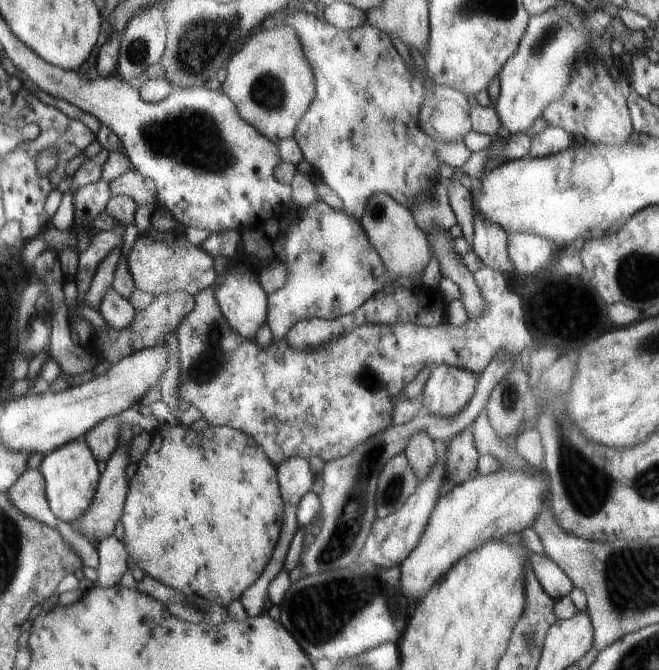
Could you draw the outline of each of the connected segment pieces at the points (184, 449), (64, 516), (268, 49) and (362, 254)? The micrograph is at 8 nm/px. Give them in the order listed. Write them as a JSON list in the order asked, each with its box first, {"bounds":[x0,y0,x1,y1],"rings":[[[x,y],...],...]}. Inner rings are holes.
[{"bounds":[121,423,285,610],"rings":[[[178,423],[178,428],[174,428],[174,432],[172,432],[176,436],[172,436],[170,440],[160,436],[160,432],[161,430],[156,430],[152,433],[150,447],[138,463],[136,473],[129,480],[131,488],[128,489],[127,504],[124,509],[124,516],[121,519],[122,526],[124,526],[127,553],[132,556],[135,564],[144,570],[146,576],[156,578],[162,584],[172,586],[174,590],[182,592],[188,598],[188,602],[192,606],[196,606],[198,610],[206,610],[214,602],[218,606],[228,606],[232,600],[240,598],[244,594],[244,590],[258,580],[258,576],[264,572],[266,564],[270,562],[270,556],[274,554],[279,541],[280,528],[283,528],[285,520],[285,498],[281,494],[276,468],[268,460],[264,450],[248,434],[244,434],[236,428],[211,425],[200,432],[194,432],[190,426],[184,428],[183,424]]]},{"bounds":[41,440,101,524],"rings":[[[84,440],[71,442],[46,456],[41,469],[47,478],[47,493],[52,510],[62,521],[75,524],[90,508],[101,480],[91,448]]]},{"bounds":[220,26,316,143],"rings":[[[287,26],[252,32],[226,66],[228,78],[220,90],[240,106],[240,114],[248,118],[246,121],[262,130],[273,143],[293,139],[316,94],[315,74],[296,30]]]},{"bounds":[268,200,394,342],"rings":[[[318,200],[309,208],[299,210],[298,214],[299,218],[290,224],[290,229],[285,232],[281,240],[284,250],[284,258],[281,260],[287,268],[286,282],[269,298],[268,326],[276,342],[282,341],[300,321],[312,317],[334,320],[354,312],[360,305],[366,304],[371,297],[379,293],[386,284],[394,281],[387,272],[379,251],[368,242],[369,238],[366,238],[360,224],[348,217],[343,210],[334,209],[324,203],[324,200]]]}]

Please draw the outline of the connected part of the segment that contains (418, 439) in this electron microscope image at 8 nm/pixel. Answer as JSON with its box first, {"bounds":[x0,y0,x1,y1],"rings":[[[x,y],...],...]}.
{"bounds":[404,433,437,483],"rings":[[[426,433],[411,435],[404,450],[410,459],[411,466],[415,469],[420,483],[423,483],[435,468],[437,461],[434,441]]]}

